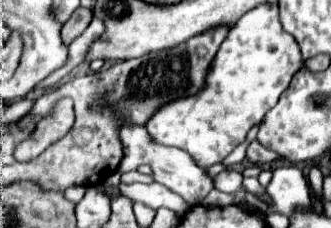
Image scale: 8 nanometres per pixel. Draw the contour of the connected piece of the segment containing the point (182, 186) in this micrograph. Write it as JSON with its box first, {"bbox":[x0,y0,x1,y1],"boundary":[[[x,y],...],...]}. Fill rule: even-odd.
{"bbox":[118,125,214,205],"boundary":[[[126,125],[122,127],[120,131],[120,139],[124,143],[124,157],[122,157],[122,163],[118,167],[120,173],[126,173],[126,171],[132,171],[136,169],[138,165],[142,163],[148,163],[154,171],[154,179],[162,185],[166,185],[170,191],[178,193],[180,197],[184,197],[190,205],[198,205],[212,189],[214,189],[214,179],[194,163],[194,159],[190,159],[190,155],[186,155],[184,151],[180,149],[174,149],[174,147],[164,147],[164,145],[158,145],[154,143],[148,133],[146,133],[146,127],[138,127],[138,125]]]}

